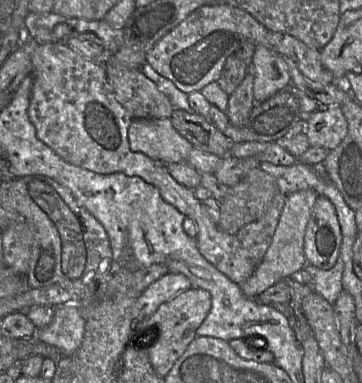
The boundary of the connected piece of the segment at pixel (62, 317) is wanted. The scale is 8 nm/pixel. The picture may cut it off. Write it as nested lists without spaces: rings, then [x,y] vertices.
[[[74,302],[53,307],[55,316],[52,323],[37,330],[36,337],[60,348],[65,356],[74,356],[84,337],[85,318]]]

